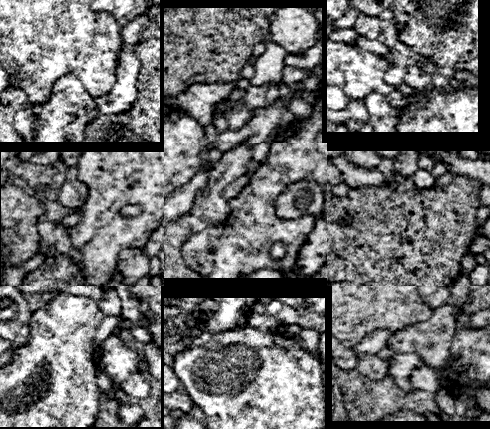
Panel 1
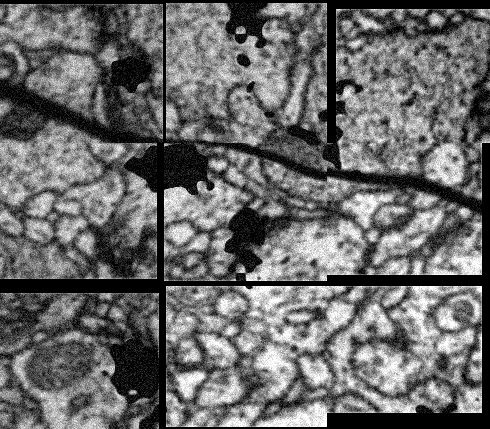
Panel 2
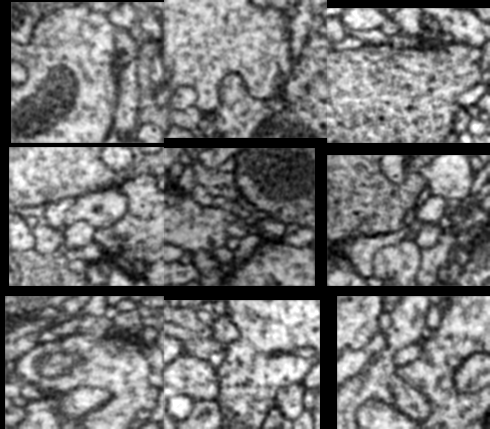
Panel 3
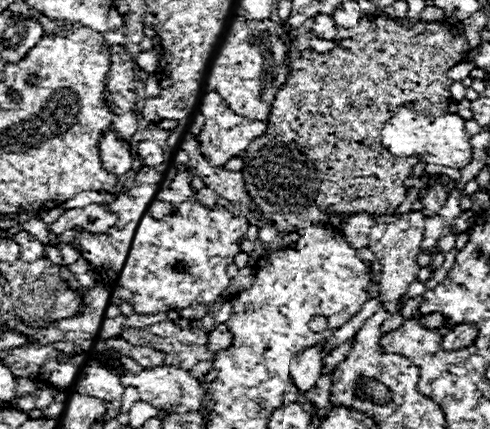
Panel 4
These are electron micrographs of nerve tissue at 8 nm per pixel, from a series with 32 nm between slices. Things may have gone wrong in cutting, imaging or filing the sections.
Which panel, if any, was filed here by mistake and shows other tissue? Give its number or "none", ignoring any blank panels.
none

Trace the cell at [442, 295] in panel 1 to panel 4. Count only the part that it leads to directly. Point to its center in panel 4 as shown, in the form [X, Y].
[116, 154]

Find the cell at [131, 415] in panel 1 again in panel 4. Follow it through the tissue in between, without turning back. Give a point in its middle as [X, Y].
[150, 154]

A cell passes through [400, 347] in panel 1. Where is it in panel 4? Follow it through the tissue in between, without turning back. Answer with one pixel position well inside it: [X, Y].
[97, 220]

